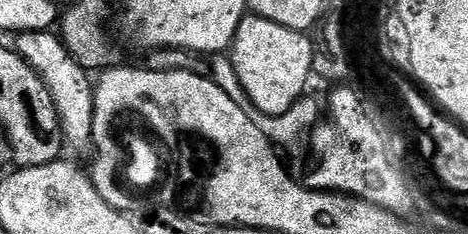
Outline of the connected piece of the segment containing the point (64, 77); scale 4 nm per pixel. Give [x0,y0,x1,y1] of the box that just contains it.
[16,29,95,155]

